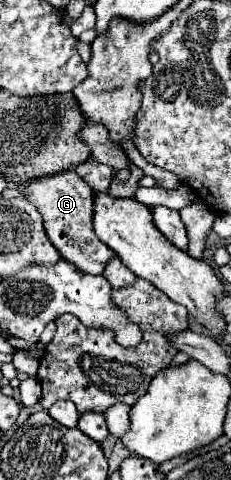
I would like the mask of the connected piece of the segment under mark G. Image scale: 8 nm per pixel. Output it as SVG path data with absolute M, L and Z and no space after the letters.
M67 170L61 174L45 176L39 180L29 182L27 186L19 186L21 192L27 194L27 200L33 202L33 206L41 212L45 230L49 240L55 244L55 248L61 252L61 256L75 264L81 272L87 274L103 274L107 262L115 256L115 252L99 242L95 230L93 230L93 198L95 192L83 178L75 174L75 170Z

